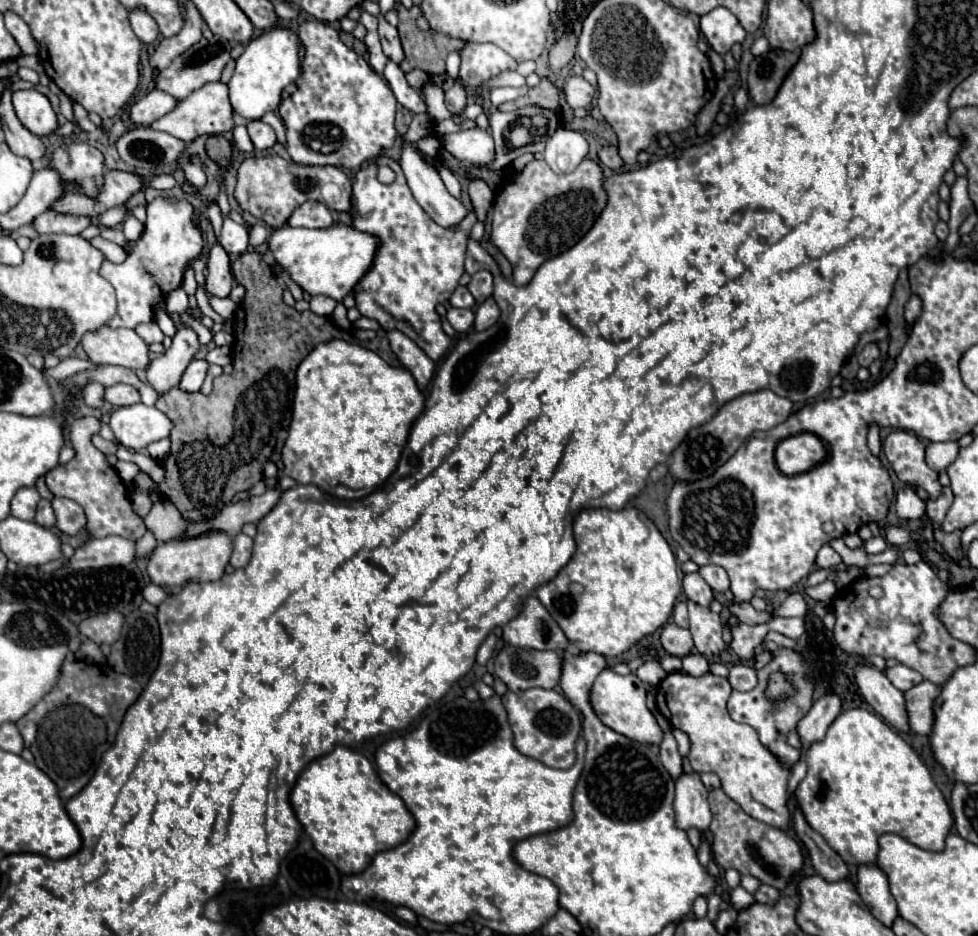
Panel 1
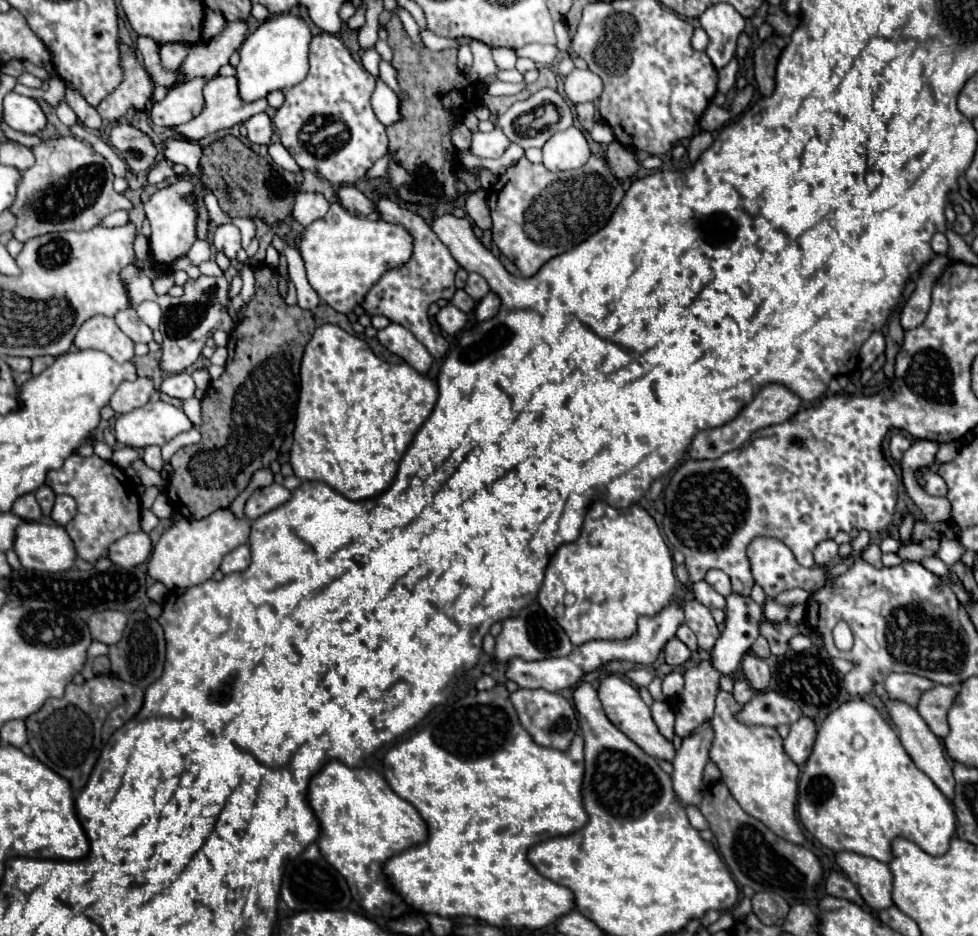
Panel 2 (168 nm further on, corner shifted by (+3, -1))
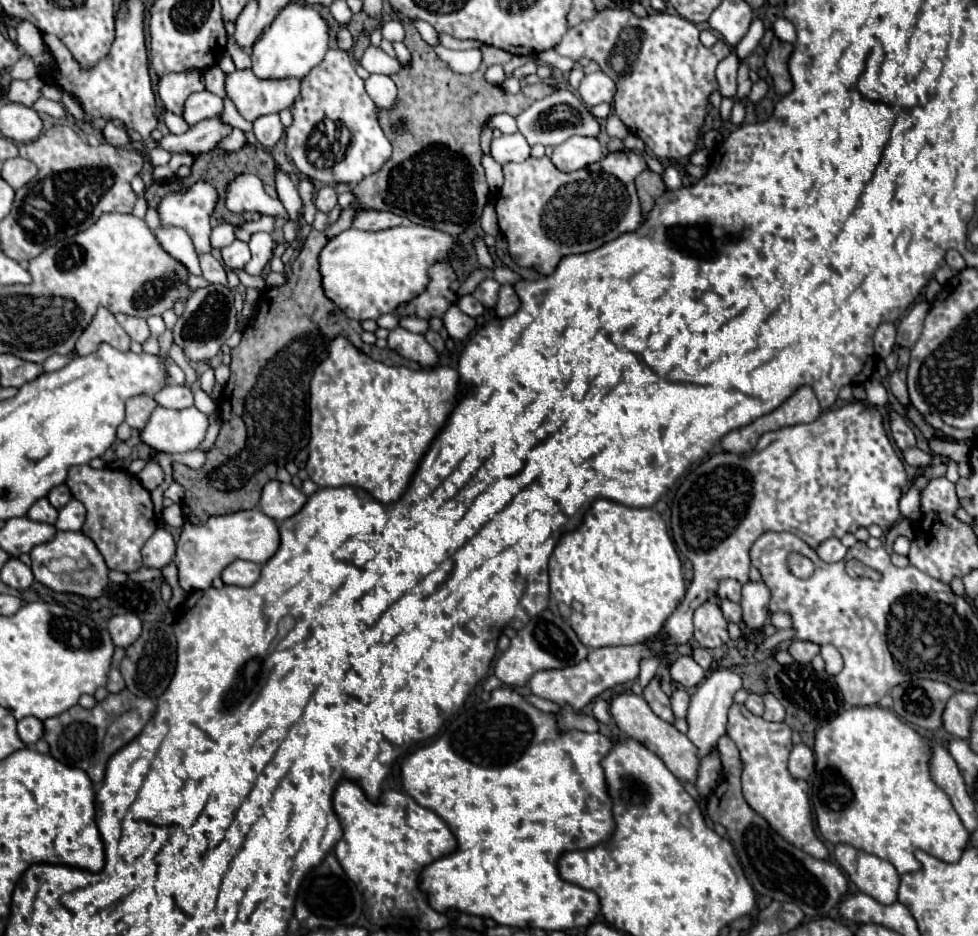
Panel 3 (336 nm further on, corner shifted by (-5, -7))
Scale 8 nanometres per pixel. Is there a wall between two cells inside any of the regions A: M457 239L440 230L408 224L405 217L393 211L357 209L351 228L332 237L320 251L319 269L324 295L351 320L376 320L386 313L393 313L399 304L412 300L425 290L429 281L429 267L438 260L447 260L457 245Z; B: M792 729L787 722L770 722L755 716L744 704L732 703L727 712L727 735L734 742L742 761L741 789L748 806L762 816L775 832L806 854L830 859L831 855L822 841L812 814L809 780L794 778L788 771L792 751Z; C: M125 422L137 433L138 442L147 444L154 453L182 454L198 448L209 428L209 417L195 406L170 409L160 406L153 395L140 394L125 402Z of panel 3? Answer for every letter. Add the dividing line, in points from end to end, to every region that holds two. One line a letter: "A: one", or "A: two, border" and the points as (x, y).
A: two, border (406, 223), (376, 230), (351, 227)
B: one
C: two, border (158, 404), (150, 412), (145, 424), (136, 432)

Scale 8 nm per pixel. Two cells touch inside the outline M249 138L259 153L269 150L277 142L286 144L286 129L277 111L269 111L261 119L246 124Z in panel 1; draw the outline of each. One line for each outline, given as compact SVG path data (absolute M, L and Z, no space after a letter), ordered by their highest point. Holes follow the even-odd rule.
M269 111L267 114L263 115L261 119L263 120L263 122L268 123L269 125L271 125L271 127L273 127L277 137L277 142L283 145L286 144L286 129L283 121L278 115L278 112Z
M262 119L248 121L246 128L249 138L253 142L254 149L257 149L259 153L271 149L277 143L273 127L263 122Z

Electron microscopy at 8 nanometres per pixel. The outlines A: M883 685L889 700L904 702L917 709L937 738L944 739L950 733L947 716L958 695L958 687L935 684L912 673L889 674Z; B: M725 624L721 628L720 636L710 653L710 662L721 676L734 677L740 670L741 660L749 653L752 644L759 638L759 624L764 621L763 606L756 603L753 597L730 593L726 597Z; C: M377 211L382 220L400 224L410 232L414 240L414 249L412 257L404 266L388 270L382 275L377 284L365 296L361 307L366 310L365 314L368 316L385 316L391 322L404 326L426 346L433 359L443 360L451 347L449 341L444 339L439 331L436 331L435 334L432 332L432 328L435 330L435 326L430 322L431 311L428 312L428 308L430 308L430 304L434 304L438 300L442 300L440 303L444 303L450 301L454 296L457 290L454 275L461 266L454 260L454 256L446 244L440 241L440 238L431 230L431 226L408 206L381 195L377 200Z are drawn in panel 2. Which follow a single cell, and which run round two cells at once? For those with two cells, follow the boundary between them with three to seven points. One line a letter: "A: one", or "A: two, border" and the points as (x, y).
A: two, border (935, 684), (919, 698), (917, 708)
B: one
C: one

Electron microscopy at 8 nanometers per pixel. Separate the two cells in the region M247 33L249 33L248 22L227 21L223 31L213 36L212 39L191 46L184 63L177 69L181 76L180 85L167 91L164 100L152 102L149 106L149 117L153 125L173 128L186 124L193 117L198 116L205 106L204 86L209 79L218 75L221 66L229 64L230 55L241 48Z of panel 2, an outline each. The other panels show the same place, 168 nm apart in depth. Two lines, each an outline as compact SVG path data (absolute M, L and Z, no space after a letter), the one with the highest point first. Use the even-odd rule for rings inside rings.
M227 21L223 31L212 39L191 46L184 63L177 69L181 83L197 78L215 78L220 67L229 64L230 55L241 48L247 33L248 22Z
M197 78L180 83L167 91L164 100L152 102L149 117L158 127L176 127L186 124L204 110L203 89L209 79Z

